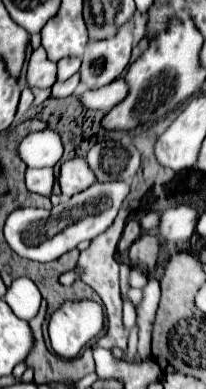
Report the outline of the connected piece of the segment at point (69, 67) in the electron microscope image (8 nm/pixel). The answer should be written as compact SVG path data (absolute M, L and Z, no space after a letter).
M69 57L69 59L61 59L57 63L57 81L65 81L71 75L75 75L79 71L81 59L79 57Z

